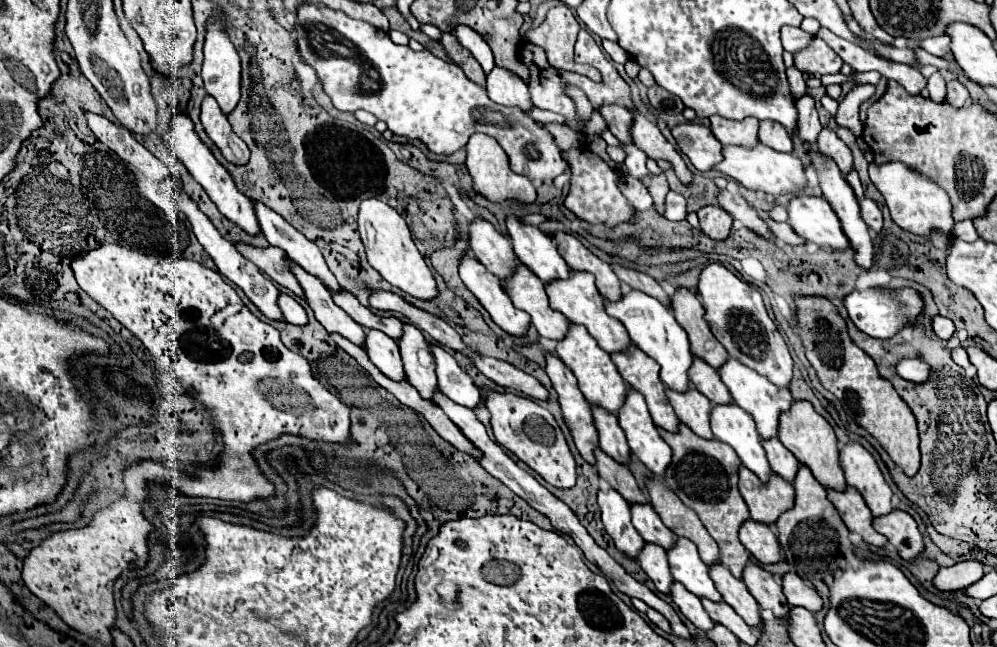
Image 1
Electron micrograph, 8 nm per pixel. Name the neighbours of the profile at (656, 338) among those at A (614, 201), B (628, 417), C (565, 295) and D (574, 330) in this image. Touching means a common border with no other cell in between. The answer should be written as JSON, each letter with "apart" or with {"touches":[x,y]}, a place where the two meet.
{"A":"apart","B":"apart","C":{"touches":[617,320]},"D":"apart"}

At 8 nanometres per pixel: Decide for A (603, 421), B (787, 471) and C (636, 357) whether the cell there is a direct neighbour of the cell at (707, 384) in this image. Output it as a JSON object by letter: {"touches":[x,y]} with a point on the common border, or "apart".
{"A":"apart","B":"apart","C":"apart"}

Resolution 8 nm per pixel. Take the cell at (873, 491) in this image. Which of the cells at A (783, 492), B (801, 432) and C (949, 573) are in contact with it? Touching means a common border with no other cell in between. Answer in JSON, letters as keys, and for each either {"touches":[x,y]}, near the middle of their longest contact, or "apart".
{"A":"apart","B":{"touches":[841,468]},"C":"apart"}

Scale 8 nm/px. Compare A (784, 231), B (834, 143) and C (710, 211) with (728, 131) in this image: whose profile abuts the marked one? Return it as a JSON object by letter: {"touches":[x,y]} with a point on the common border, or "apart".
{"A":"apart","B":"apart","C":"apart"}

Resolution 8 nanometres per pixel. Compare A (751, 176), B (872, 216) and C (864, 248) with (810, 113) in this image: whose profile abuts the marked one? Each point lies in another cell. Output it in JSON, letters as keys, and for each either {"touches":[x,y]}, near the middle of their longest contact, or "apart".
{"A":{"touches":[800,158]},"B":"apart","C":{"touches":[805,149]}}

